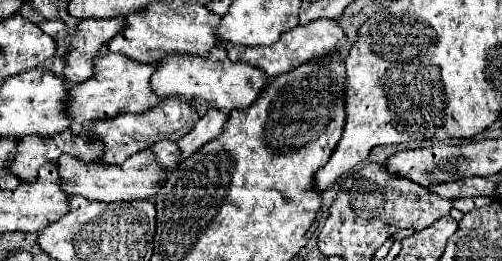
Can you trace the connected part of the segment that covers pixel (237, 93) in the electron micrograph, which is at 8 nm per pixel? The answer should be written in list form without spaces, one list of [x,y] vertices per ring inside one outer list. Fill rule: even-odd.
[[[225,47],[213,49],[207,59],[205,57],[193,57],[193,55],[169,55],[169,57],[161,59],[157,63],[157,71],[151,77],[151,89],[155,93],[159,93],[159,97],[175,97],[177,95],[177,97],[185,97],[185,99],[203,99],[211,107],[225,109],[227,113],[233,111],[233,109],[247,109],[247,107],[251,107],[259,99],[261,91],[267,85],[269,85],[269,77],[261,69],[255,69],[253,65],[247,65],[247,63],[233,63],[227,57]]]

